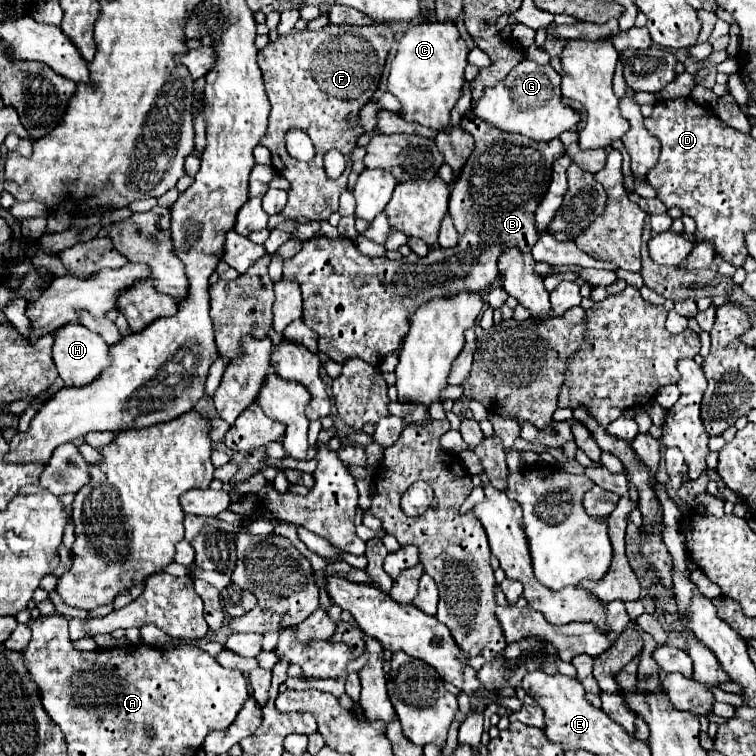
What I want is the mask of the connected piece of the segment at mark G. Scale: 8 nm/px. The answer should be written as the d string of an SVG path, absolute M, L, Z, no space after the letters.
M524 58L502 82L486 88L474 106L474 114L500 130L544 142L558 138L580 122L580 114L562 102L560 74L552 66L540 66L530 58Z

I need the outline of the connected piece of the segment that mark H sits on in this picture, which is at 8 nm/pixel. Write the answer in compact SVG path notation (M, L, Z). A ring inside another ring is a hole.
M66 324L54 332L54 348L52 348L54 364L58 368L60 378L66 386L86 386L100 376L100 372L108 366L108 344L96 332L90 332L82 324Z

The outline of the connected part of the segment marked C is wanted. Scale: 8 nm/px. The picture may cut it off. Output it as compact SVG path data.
M454 20L424 22L404 34L388 78L388 92L400 100L404 120L430 126L438 132L450 124L450 110L462 94L468 52L470 48L460 36Z

